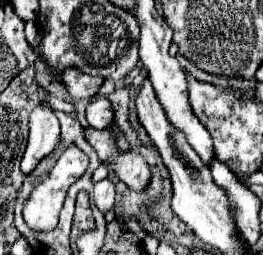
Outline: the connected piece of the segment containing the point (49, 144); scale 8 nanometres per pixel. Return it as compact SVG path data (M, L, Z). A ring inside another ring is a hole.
M42 105L30 113L30 137L28 147L22 155L22 173L30 175L36 165L50 155L60 141L60 123L50 109Z

